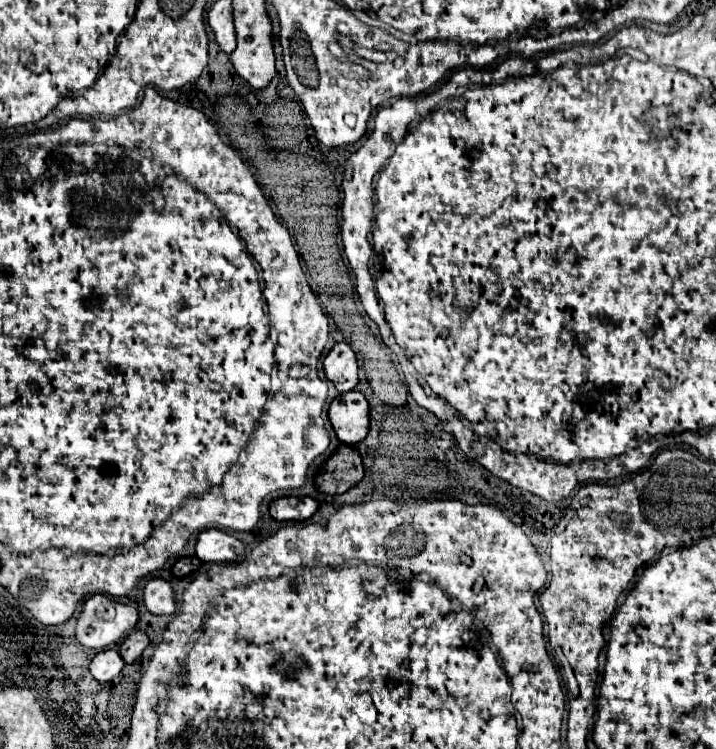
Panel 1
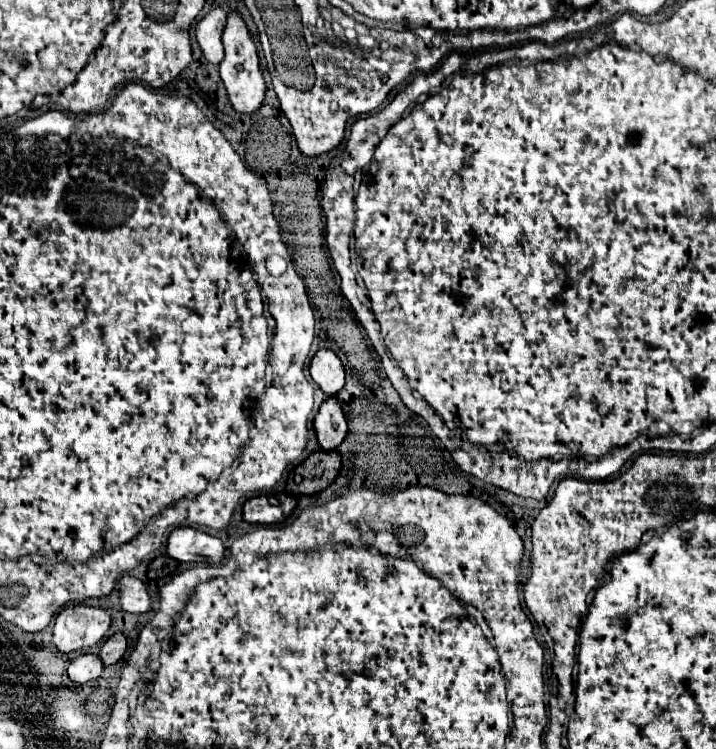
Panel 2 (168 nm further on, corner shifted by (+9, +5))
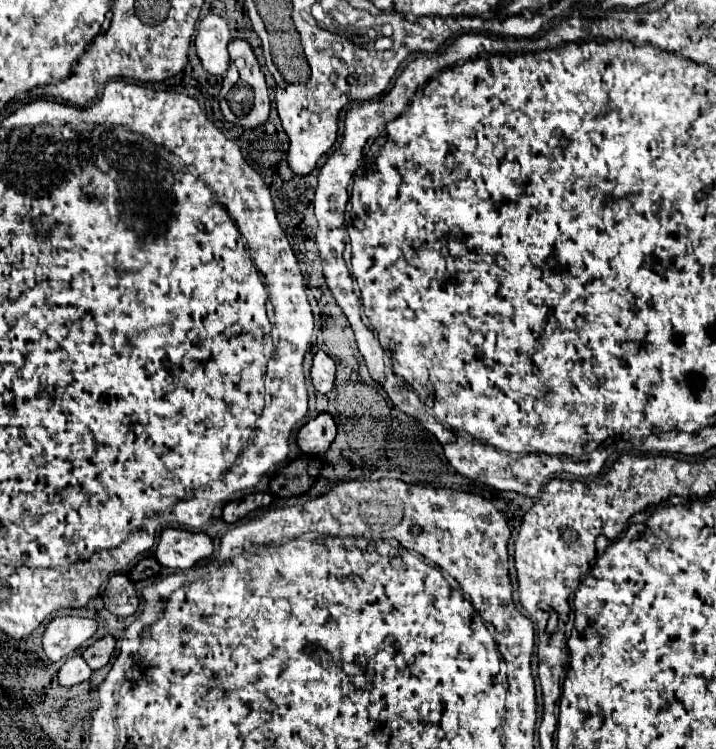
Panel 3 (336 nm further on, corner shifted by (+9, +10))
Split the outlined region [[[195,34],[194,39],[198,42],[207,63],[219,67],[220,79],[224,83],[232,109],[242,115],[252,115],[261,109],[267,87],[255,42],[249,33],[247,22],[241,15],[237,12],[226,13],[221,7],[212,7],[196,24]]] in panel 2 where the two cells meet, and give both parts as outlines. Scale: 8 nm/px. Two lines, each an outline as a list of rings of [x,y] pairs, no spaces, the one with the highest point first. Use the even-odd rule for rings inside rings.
[[[212,7],[210,12],[196,24],[194,39],[209,64],[219,66],[225,57],[222,34],[228,15],[229,13],[226,13],[223,8]]]
[[[237,12],[229,13],[224,33],[222,34],[222,41],[225,57],[218,67],[229,104],[232,105],[232,109],[236,113],[252,115],[253,112],[261,109],[267,87],[262,76],[263,71],[260,67],[258,51],[247,28],[247,22]]]

